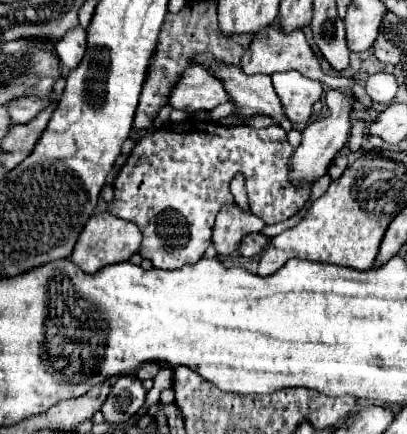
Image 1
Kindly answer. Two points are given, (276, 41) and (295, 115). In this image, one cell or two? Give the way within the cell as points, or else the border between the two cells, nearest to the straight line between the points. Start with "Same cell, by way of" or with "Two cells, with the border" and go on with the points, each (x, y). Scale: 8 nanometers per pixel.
Two cells, with the border (271, 76), (277, 72), (296, 70), (311, 80), (322, 82), (326, 88)

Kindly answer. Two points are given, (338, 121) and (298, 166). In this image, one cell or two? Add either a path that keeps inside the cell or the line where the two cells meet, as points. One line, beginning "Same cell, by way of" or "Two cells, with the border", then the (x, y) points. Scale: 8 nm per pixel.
Same cell, by way of (319, 144)

